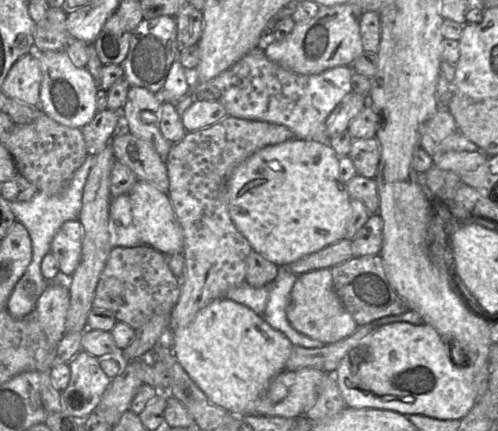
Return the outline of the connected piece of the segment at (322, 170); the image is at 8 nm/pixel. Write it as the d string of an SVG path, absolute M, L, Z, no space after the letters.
M293 138L279 144L268 145L240 163L233 170L228 181L228 211L235 227L248 240L254 252L259 253L277 266L286 266L345 238L347 223L351 216L350 201L347 183L344 183L340 178L339 157L324 140Z

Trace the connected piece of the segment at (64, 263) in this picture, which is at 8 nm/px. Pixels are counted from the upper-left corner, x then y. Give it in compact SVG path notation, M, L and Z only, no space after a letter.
M68 220L55 233L51 253L59 263L60 274L70 277L80 262L83 230L79 220Z

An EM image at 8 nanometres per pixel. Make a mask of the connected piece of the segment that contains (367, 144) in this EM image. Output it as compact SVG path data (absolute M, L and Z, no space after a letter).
M376 137L352 140L348 157L358 175L375 179L380 162L380 145Z

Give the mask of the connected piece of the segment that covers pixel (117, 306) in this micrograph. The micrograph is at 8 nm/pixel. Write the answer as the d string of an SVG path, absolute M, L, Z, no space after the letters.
M149 245L113 247L100 275L93 307L111 311L118 322L124 322L134 330L157 315L170 314L181 294L181 279L175 277L167 264L167 256Z

